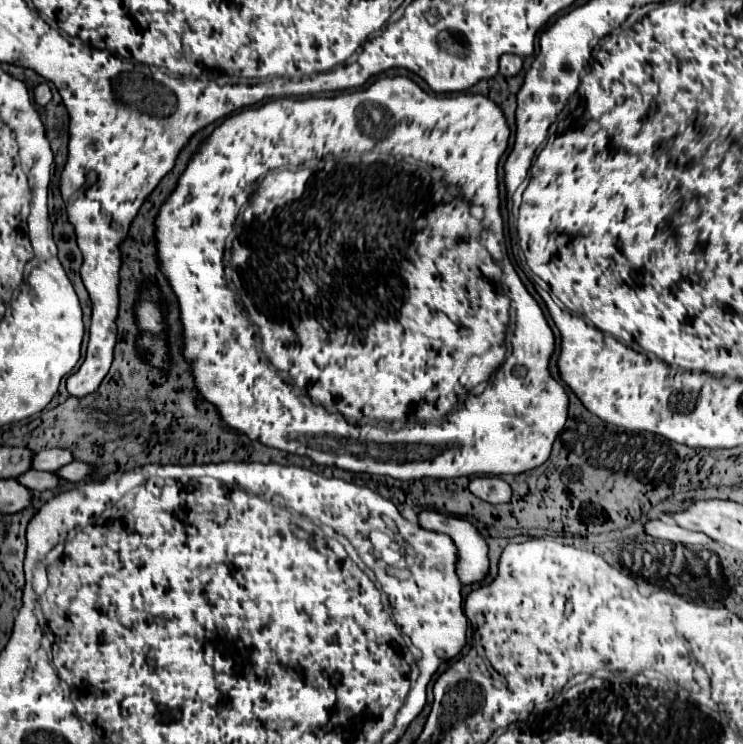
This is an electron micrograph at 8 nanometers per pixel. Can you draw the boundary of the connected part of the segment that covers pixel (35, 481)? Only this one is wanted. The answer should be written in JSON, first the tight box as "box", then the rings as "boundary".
{"box":[16,469,60,493],"boundary":[[[30,469],[28,473],[22,473],[20,477],[16,477],[16,481],[20,485],[24,485],[26,489],[30,489],[32,493],[60,487],[60,479],[54,473],[42,473],[42,471],[34,471],[34,469]]]}

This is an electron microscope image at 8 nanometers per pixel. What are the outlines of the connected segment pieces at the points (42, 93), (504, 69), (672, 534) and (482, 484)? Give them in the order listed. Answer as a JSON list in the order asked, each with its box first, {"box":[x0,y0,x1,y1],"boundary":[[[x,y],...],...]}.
[{"box":[34,83,52,105],"boundary":[[[42,83],[42,85],[38,85],[38,87],[34,89],[34,101],[36,101],[38,105],[46,105],[50,99],[52,99],[52,93],[50,93],[50,87],[48,87],[46,83]]]},{"box":[500,55,522,77],"boundary":[[[502,55],[500,57],[500,73],[504,77],[514,77],[522,69],[522,59],[518,55]]]},{"box":[644,519,714,545],"boundary":[[[650,519],[644,523],[644,531],[650,537],[656,539],[668,539],[672,543],[682,543],[682,545],[710,545],[714,541],[708,541],[708,537],[702,537],[702,533],[686,531],[674,523],[666,523],[660,519]]]},{"box":[468,477,510,503],"boundary":[[[474,477],[468,489],[486,503],[506,503],[510,501],[510,485],[500,477]]]}]

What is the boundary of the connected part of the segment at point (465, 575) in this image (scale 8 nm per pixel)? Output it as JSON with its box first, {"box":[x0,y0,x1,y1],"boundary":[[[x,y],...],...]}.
{"box":[418,509,490,585],"boundary":[[[424,509],[418,513],[418,521],[424,529],[446,533],[458,545],[458,575],[464,585],[472,585],[482,581],[490,571],[488,561],[488,543],[482,533],[462,517],[444,515],[432,509]]]}

